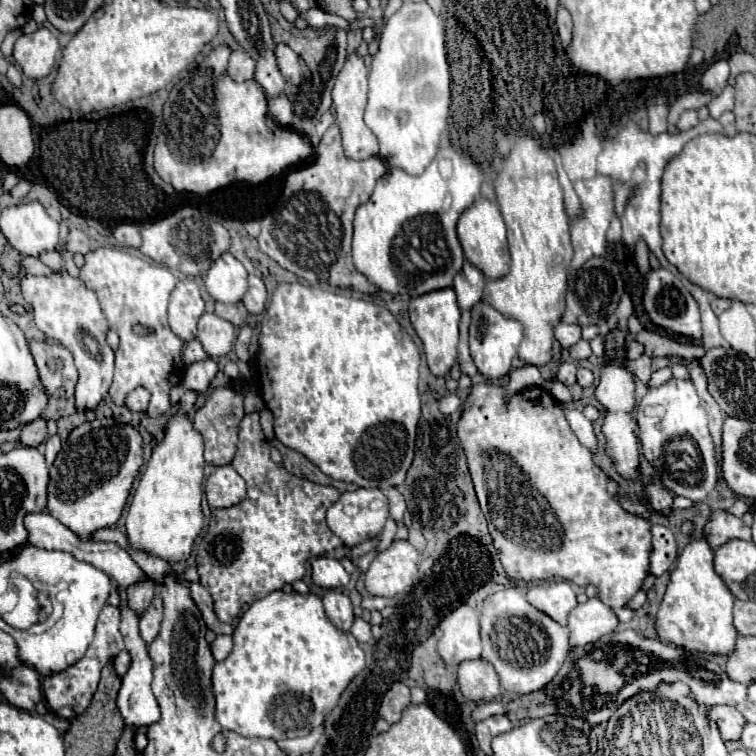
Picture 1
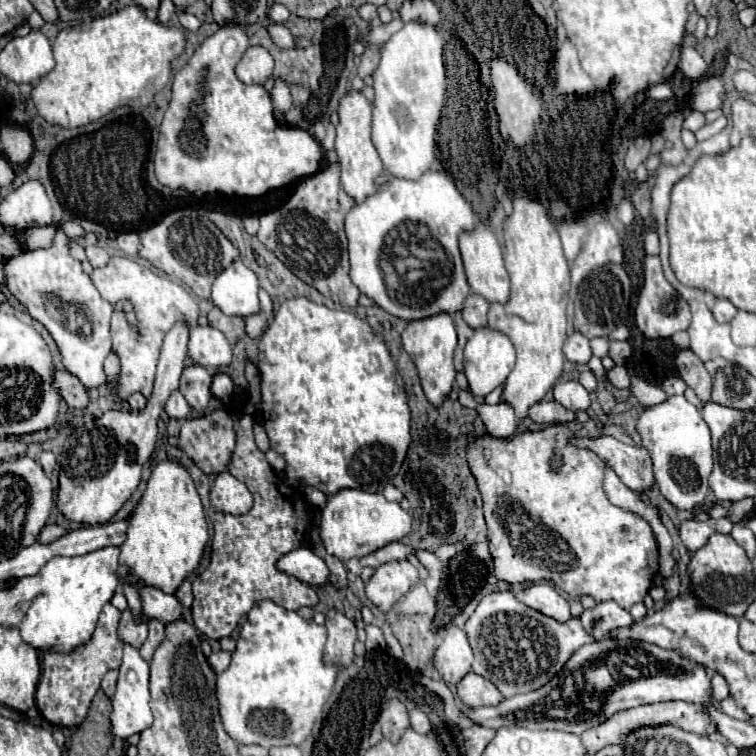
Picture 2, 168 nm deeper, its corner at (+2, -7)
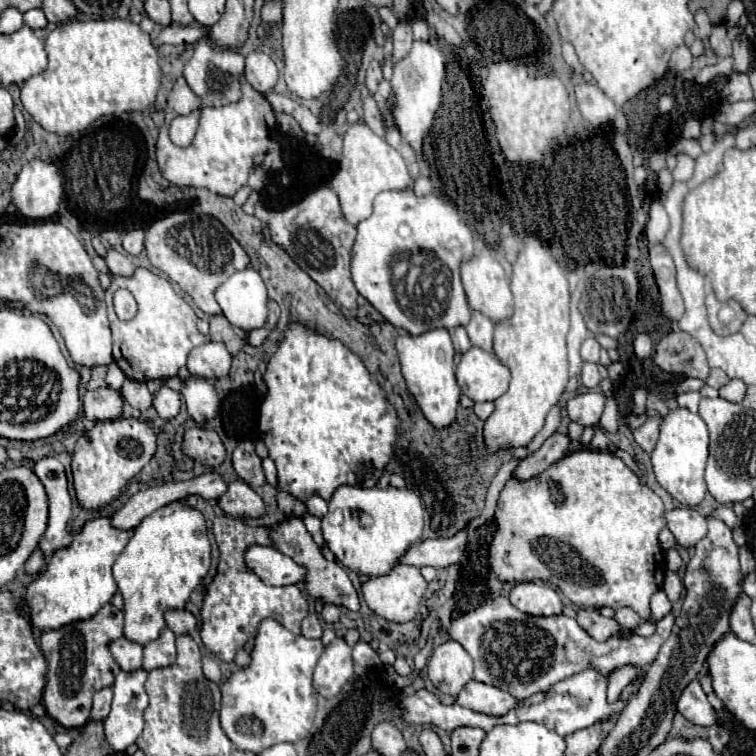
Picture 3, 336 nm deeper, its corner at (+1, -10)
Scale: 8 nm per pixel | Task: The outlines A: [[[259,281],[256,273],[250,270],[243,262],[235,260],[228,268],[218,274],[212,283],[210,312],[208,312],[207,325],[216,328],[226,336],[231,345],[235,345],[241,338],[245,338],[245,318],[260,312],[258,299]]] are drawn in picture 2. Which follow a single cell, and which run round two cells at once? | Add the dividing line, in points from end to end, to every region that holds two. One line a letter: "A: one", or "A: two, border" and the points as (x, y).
A: two, border (212, 306), (216, 306), (227, 315), (238, 315), (244, 319)

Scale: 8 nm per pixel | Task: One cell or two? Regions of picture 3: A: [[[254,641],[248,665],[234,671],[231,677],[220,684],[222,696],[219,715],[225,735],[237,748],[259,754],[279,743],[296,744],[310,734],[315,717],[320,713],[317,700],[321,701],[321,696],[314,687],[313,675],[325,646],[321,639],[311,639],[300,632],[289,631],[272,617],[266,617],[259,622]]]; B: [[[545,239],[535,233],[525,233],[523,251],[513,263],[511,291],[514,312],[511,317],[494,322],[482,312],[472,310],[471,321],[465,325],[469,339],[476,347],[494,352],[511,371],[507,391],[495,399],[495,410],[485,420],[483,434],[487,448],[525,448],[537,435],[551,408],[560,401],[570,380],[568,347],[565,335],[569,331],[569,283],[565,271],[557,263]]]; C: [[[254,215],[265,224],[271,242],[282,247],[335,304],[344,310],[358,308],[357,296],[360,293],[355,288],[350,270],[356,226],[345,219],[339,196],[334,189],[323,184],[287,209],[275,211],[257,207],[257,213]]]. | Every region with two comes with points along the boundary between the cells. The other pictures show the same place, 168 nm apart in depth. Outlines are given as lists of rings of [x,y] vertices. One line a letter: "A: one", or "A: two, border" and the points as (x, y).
A: one
B: two, border (494, 322), (491, 339), (494, 351)
C: one

